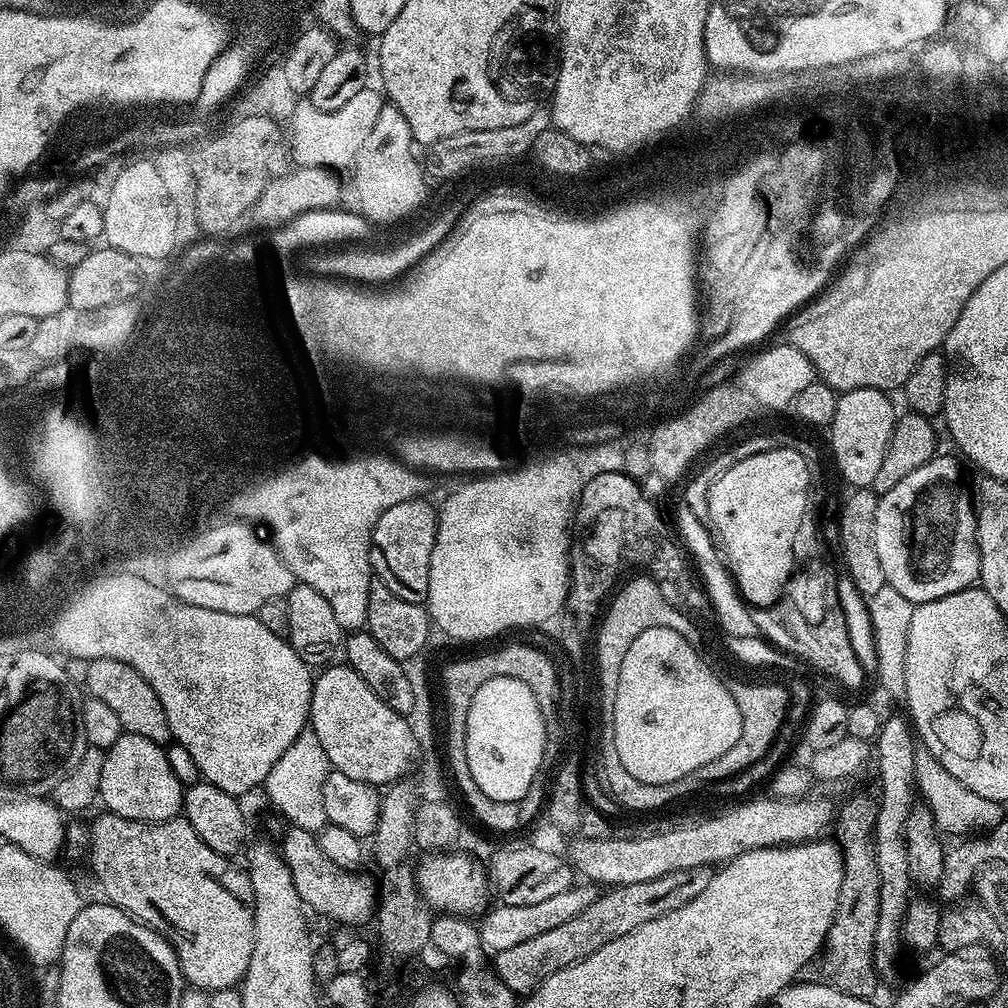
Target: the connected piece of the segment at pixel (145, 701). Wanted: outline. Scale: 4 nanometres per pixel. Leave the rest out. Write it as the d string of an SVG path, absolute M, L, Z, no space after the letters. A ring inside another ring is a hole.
M114 658L89 660L86 670L86 692L88 696L98 698L106 702L106 706L114 709L114 714L118 722L122 722L125 732L150 738L150 742L161 746L172 740L170 722L166 718L166 710L162 710L162 702L158 702L158 694L154 694L150 682L146 682L146 678L142 678L142 674L134 670L134 666L118 662Z

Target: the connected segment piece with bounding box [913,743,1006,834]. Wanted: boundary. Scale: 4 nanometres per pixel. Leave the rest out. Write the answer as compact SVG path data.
M917 743L915 747L914 788L923 803L927 804L930 811L934 814L934 822L941 833L970 832L966 834L972 834L976 832L974 831L975 828L991 830L1004 821L1006 818L1005 805L1001 801L987 800L978 794L974 794L974 790L962 786L962 782L958 782L958 778L954 778L943 768L938 762L938 758L934 758L934 754L930 754L930 750L925 744Z

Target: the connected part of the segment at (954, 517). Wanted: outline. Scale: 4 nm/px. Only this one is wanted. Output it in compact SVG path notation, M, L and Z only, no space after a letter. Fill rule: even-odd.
M937 454L928 463L918 466L898 486L878 499L874 518L874 550L882 562L882 574L887 587L898 590L913 606L925 604L963 588L971 588L980 579L980 551L976 541L976 505L972 503L969 481L964 481L960 468L952 456Z

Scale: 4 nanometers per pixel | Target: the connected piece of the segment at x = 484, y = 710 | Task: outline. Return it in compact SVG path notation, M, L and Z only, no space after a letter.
M490 678L478 686L466 718L466 762L470 762L470 772L483 794L499 802L522 799L541 775L547 744L549 729L526 682Z

